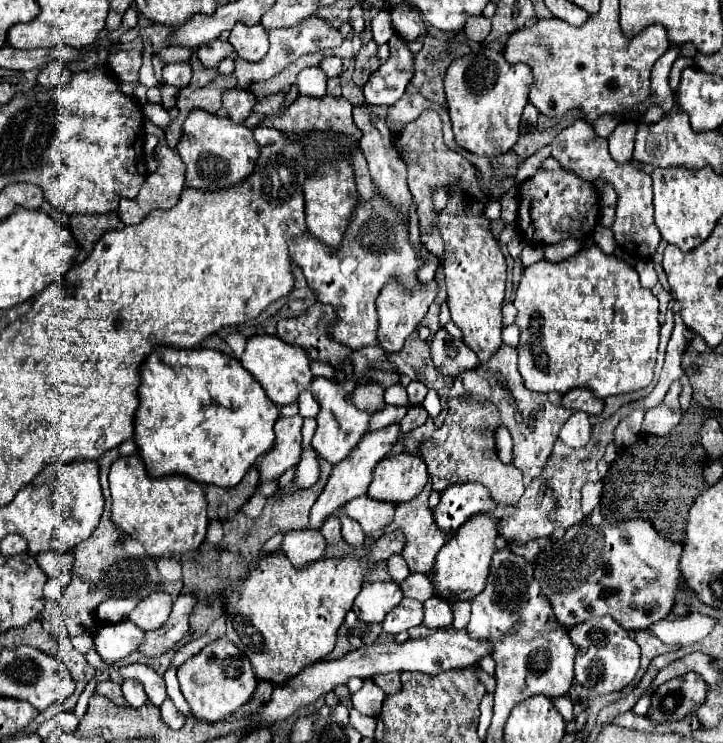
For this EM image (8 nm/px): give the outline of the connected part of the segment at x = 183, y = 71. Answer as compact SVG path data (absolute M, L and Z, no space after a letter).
M188 61L168 63L168 65L164 65L162 75L164 75L164 83L168 83L168 85L174 85L174 87L182 89L182 87L186 87L186 85L190 83L192 69L190 69L190 63L188 63Z

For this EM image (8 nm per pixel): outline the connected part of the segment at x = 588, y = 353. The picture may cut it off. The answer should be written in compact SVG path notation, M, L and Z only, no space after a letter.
M598 245L578 251L560 263L540 261L522 271L514 307L518 311L516 325L520 329L518 371L530 391L566 393L574 387L590 389L596 397L630 393L652 383L656 347L658 347L658 299L638 283L632 265L606 255Z

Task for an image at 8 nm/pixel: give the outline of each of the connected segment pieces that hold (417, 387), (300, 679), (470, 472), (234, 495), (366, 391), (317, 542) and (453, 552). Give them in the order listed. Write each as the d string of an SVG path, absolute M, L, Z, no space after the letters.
M412 381L406 389L408 389L408 397L410 397L412 405L420 405L428 393L428 387L424 383L418 383L418 381Z
M436 629L428 637L420 639L408 639L402 645L388 643L388 645L362 645L356 651L346 653L342 659L336 661L320 661L316 665L306 667L300 675L292 677L286 685L276 685L272 699L262 707L258 717L262 721L274 723L280 719L288 719L294 715L300 707L306 707L314 703L320 695L332 691L336 685L344 685L350 677L374 677L380 673L390 673L390 671L420 671L428 675L438 675L440 671L450 671L450 669L464 669L464 667L474 667L482 657L492 655L492 641L478 641L468 635L466 629Z
M468 395L450 399L444 425L426 443L420 445L420 455L428 465L432 489L444 491L456 483L476 481L490 491L500 511L508 505L516 505L516 501L524 493L524 483L520 481L522 475L514 465L504 465L498 459L494 445L494 431L498 425L500 425L500 415L490 401L476 403Z
M252 467L242 477L242 481L234 487L218 487L218 485L204 485L206 499L208 499L208 517L216 521L224 521L228 513L236 513L256 491L258 485L258 469Z
M370 381L368 385L360 383L354 389L352 403L360 409L372 409L372 413L374 413L374 411L382 409L382 405L384 405L384 389L376 381Z
M296 529L284 537L284 543L280 549L288 555L288 559L292 561L294 567L302 567L302 565L322 559L326 541L320 531Z
M480 513L472 519L468 519L444 547L440 549L436 557L436 569L432 573L432 579L436 583L438 595L444 599L474 599L486 585L488 573L490 573L490 563L494 553L498 551L494 541L498 537L498 521L488 515Z

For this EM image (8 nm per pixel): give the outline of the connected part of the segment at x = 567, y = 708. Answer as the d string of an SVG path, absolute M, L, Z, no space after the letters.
M558 697L558 699L554 701L554 707L556 707L556 709L558 709L558 713L564 717L564 721L566 721L566 723L570 723L570 721L574 719L570 697Z

